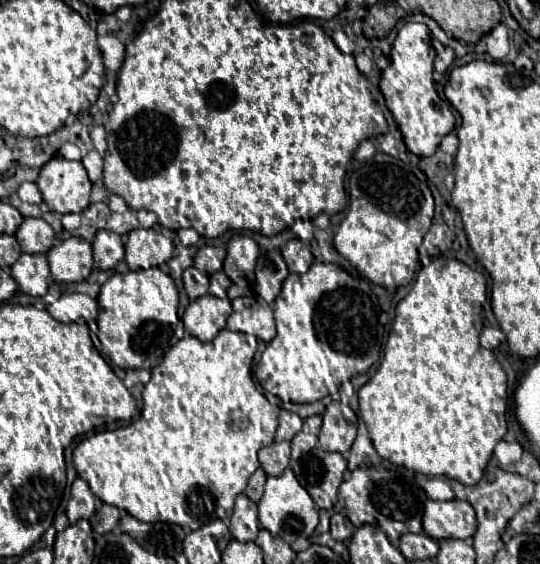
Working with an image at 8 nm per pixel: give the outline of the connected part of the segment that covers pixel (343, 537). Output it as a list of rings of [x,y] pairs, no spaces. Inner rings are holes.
[[[337,513],[330,518],[330,534],[334,540],[338,542],[348,542],[352,532],[354,532],[354,524],[350,524],[350,520],[346,516]]]

